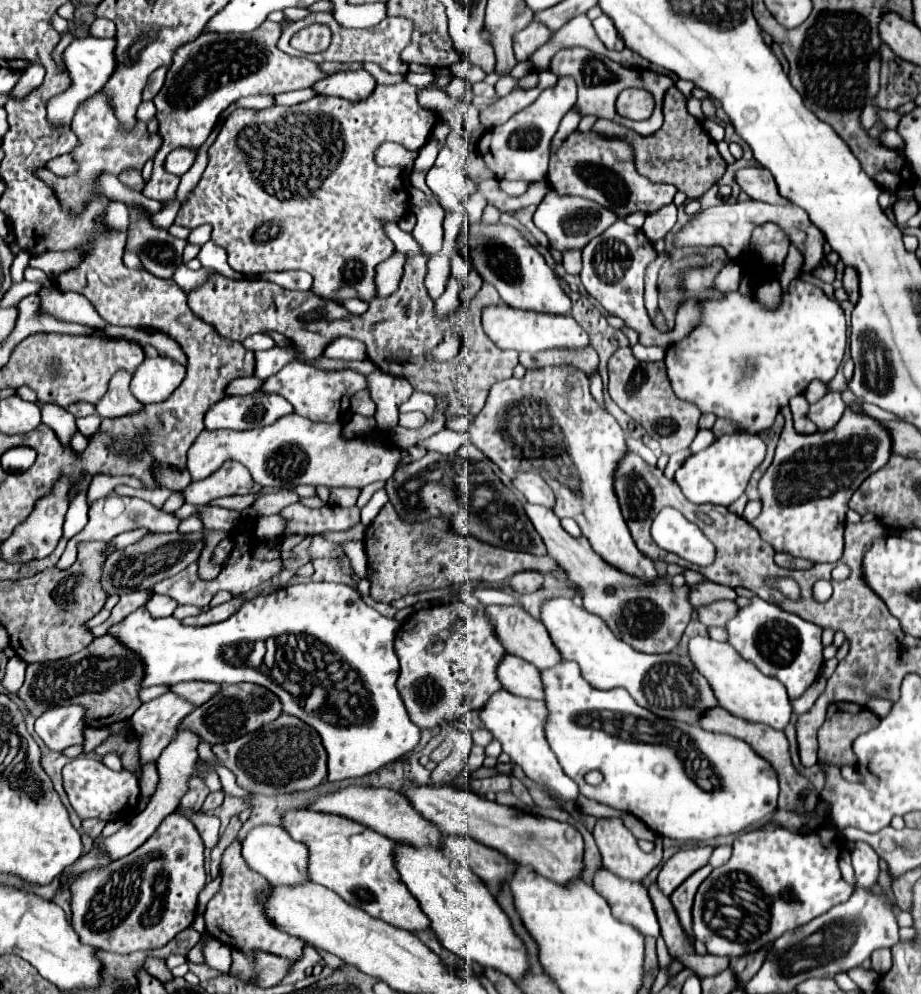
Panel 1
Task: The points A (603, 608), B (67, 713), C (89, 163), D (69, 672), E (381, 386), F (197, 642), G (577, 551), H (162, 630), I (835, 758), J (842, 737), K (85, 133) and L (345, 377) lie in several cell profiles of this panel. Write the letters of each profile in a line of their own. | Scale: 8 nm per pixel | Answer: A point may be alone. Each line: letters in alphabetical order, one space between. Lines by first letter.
A G
B
C K
D
E
F H
I J
L

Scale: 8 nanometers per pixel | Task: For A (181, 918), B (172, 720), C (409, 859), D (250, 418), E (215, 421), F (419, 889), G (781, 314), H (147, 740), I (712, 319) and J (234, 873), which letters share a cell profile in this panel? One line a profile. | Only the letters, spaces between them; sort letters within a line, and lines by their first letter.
A
B H
C F
D E
G I
J

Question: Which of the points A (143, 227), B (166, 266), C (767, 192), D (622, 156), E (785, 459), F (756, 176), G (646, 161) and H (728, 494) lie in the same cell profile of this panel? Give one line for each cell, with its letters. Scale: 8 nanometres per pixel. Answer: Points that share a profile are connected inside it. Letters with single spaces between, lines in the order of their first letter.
A B
C F
D
E
G
H

